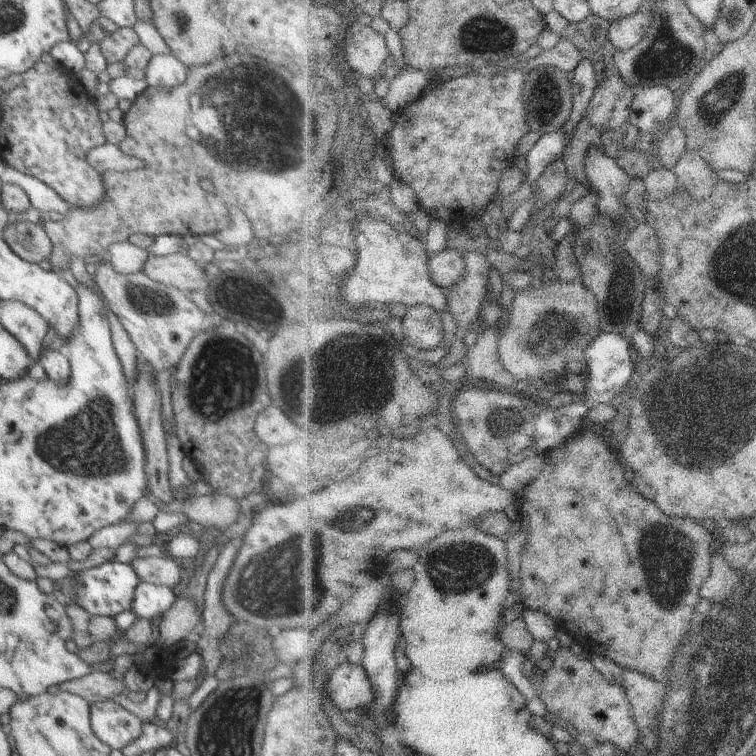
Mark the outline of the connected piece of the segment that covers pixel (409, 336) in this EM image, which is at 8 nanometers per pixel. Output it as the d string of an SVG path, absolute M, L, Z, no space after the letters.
M431 305L409 308L404 318L403 332L411 351L431 351L444 343L446 332L443 316Z

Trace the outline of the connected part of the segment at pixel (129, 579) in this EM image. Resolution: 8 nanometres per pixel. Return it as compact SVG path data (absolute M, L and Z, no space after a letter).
M108 561L100 566L85 569L80 571L74 578L71 588L73 589L73 602L69 601L71 604L76 604L80 608L83 608L88 614L92 616L103 616L107 618L114 618L117 614L120 614L126 610L131 610L131 605L133 602L134 592L136 586L139 584L140 580L138 576L134 573L134 570L128 564L122 564L122 562L111 562Z

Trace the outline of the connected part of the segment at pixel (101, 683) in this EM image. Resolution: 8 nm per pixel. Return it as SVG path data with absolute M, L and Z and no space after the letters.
M109 672L99 675L85 675L80 679L65 681L60 685L61 691L80 696L88 702L96 700L113 700L114 694L127 694L124 682L116 680Z

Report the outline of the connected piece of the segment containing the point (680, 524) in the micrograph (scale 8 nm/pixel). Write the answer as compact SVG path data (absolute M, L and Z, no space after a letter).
M596 430L581 431L564 445L553 449L548 454L548 458L548 463L542 475L520 493L521 499L516 504L519 505L524 517L530 517L529 538L523 548L523 562L520 574L523 582L523 587L520 590L522 602L526 608L543 611L545 614L552 616L558 625L569 628L575 640L590 646L596 652L596 655L602 654L602 656L614 658L617 665L622 668L628 668L635 672L646 672L646 674L650 674L650 676L654 676L654 678L658 678L662 682L668 682L668 678L670 678L668 668L672 666L672 662L674 662L674 658L676 658L676 654L678 654L678 650L682 646L684 636L690 632L694 614L701 605L703 587L713 574L714 553L721 544L721 540L717 540L717 538L720 538L719 535L710 534L700 524L701 522L694 518L669 516L656 502L646 500L638 492L638 488L626 480L626 476L624 476L626 474L625 461L621 457L618 444L614 443L608 435L600 434Z

